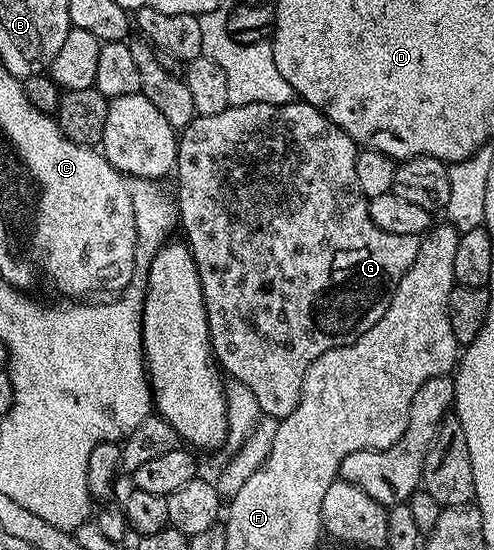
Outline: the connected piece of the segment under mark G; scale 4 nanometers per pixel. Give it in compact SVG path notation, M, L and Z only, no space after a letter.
M303 102L290 104L234 104L222 114L196 116L188 123L188 127L179 133L176 142L176 196L174 208L178 213L178 224L184 227L183 239L192 251L194 262L198 266L198 278L202 282L204 305L208 315L208 329L212 339L212 355L217 365L238 384L250 386L254 390L254 398L258 398L258 406L265 417L282 421L298 406L300 395L304 389L304 379L308 367L326 350L341 348L353 344L390 306L394 294L398 290L398 282L414 266L414 258L418 258L418 246L421 237L410 234L390 234L382 230L370 218L368 213L368 197L362 194L362 186L358 186L356 153L358 146L326 114L322 114L314 106Z

